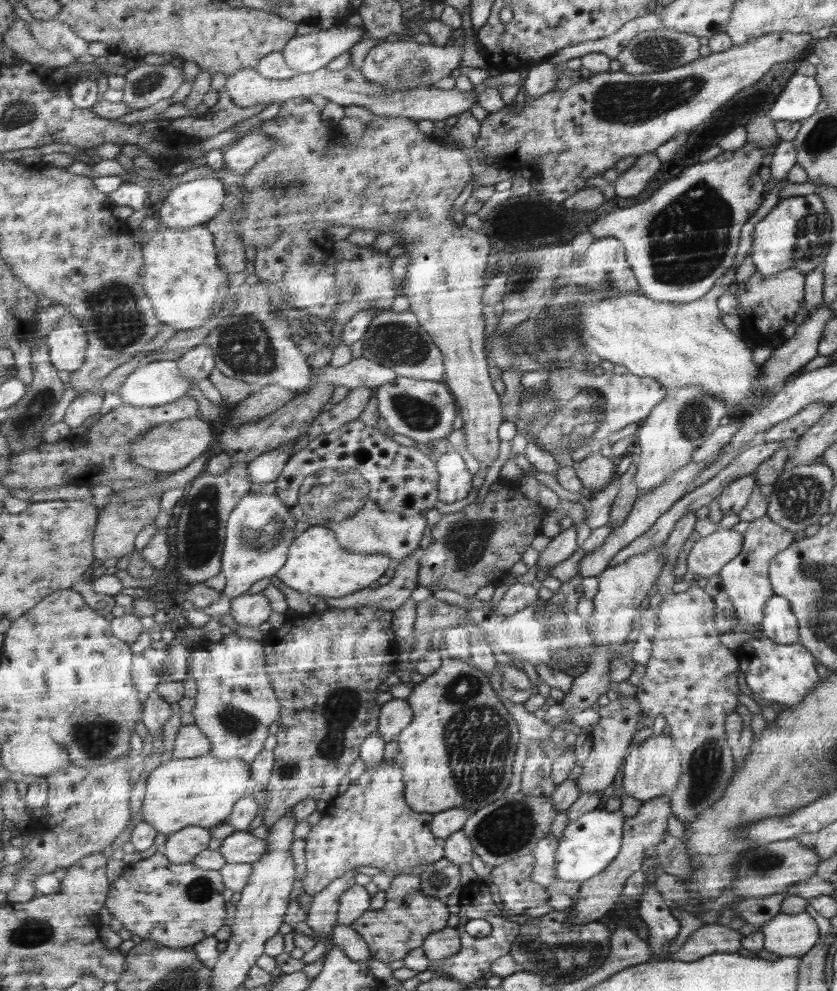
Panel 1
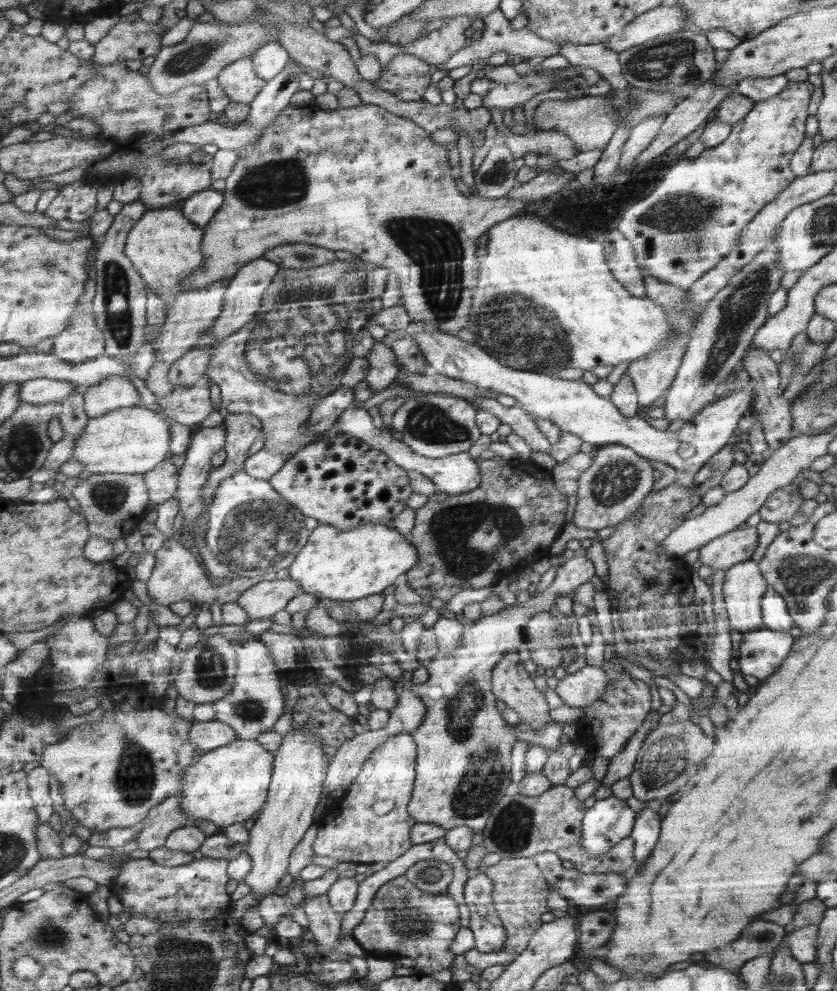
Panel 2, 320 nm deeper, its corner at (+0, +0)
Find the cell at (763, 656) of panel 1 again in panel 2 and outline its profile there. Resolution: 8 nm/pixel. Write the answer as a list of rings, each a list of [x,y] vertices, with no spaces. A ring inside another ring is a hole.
[[[765,626],[762,630],[746,631],[739,646],[739,672],[755,676],[762,682],[788,656],[792,642],[794,638],[788,632],[775,631]]]

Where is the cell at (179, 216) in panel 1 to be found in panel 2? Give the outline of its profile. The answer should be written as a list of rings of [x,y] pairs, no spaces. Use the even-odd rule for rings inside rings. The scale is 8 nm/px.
[[[209,187],[186,198],[181,210],[186,218],[198,223],[198,226],[206,226],[220,212],[224,200],[223,191]]]

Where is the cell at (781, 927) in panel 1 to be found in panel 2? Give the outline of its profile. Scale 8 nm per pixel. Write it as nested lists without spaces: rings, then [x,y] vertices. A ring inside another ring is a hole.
[[[818,925],[795,927],[792,933],[785,934],[784,942],[781,945],[791,950],[792,956],[798,962],[815,962],[818,957],[818,934],[820,934]]]

